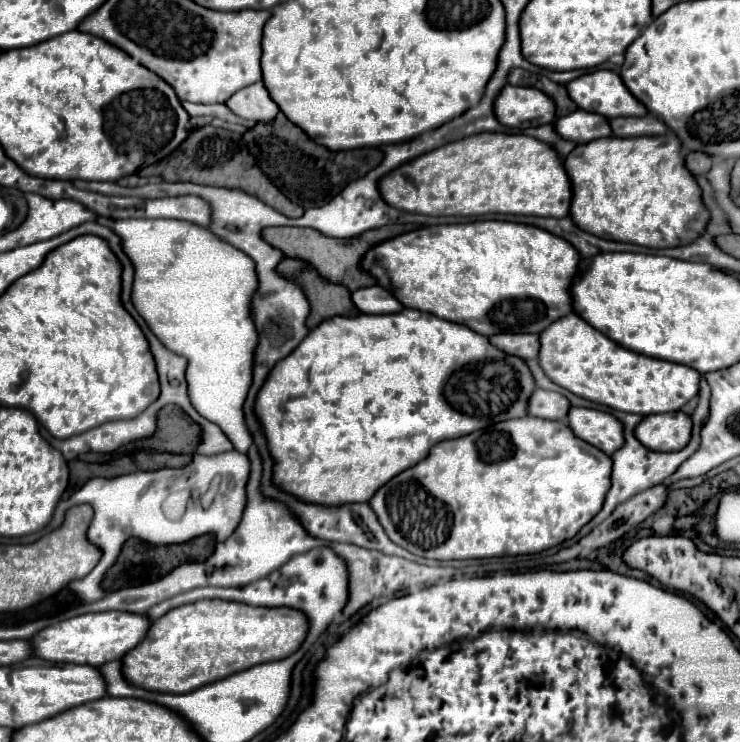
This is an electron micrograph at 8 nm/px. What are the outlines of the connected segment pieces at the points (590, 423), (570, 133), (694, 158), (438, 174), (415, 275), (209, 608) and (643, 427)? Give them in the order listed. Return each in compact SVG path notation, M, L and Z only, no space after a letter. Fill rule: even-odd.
M570 408L568 420L578 438L600 448L608 456L622 446L622 424L608 412L596 408Z
M576 110L576 112L568 114L568 116L562 116L562 118L556 120L554 126L556 126L556 132L562 138L572 140L576 144L592 142L594 138L612 136L608 118L602 116L602 114L586 112L586 110Z
M688 152L686 154L686 166L692 174L696 176L702 176L702 174L708 174L710 168L712 168L712 158L708 154L702 154L702 152Z
M482 132L440 146L382 178L382 198L404 212L428 216L532 214L564 218L570 214L572 190L562 158L550 144L524 136Z
M480 220L470 224L440 224L406 232L386 240L362 258L362 268L378 278L378 284L402 298L402 304L438 318L466 324L468 328L492 336L500 332L540 334L566 314L572 314L570 286L578 274L580 252L564 238L534 226L500 220Z
M200 600L184 604L154 620L148 636L124 658L128 682L154 690L186 694L254 664L282 660L294 654L308 636L308 618L294 608L248 606L230 600Z
M684 412L650 414L636 428L636 438L650 450L674 452L690 442L692 418Z

